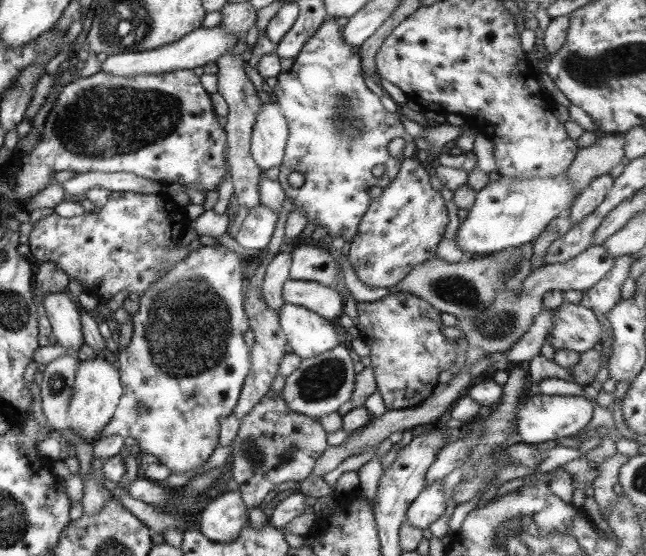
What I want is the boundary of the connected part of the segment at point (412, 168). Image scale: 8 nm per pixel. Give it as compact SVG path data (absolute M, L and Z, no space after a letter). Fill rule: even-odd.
M416 158L403 159L395 179L381 190L381 195L374 198L357 223L355 236L346 246L346 253L351 268L357 278L365 285L373 288L389 288L407 276L407 273L418 264L435 257L435 249L439 244L445 225L447 211L440 193L431 188L430 175L423 170Z

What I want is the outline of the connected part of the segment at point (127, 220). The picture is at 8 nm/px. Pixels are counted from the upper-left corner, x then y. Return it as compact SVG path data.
M109 192L106 203L98 210L93 212L85 212L82 215L76 215L68 217L61 217L58 212L53 212L38 221L35 221L29 234L29 251L33 256L33 261L36 264L44 263L45 261L53 261L69 278L74 278L79 282L84 291L87 291L99 299L102 302L103 296L110 296L110 298L122 289L126 289L129 293L134 292L140 295L153 281L161 278L167 270L169 270L174 264L177 264L179 260L189 256L187 246L179 246L180 240L183 235L183 229L186 227L187 220L183 213L183 207L178 206L169 196L166 194L137 194L136 192Z

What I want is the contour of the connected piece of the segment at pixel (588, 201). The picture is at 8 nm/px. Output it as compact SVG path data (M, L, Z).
M603 174L591 180L591 183L574 198L574 202L567 212L572 225L579 222L601 204L606 193L613 187L613 180L609 174Z

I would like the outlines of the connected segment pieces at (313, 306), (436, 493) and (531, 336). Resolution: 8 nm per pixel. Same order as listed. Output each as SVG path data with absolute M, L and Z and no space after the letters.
M287 279L282 286L282 299L301 308L306 308L321 318L334 320L341 316L344 301L332 287L315 281Z
M443 480L426 484L406 510L406 520L419 530L427 528L445 510Z
M542 309L533 319L527 332L508 348L504 356L506 362L518 364L531 360L539 352L539 348L544 342L544 336L551 325L552 314L550 309Z

